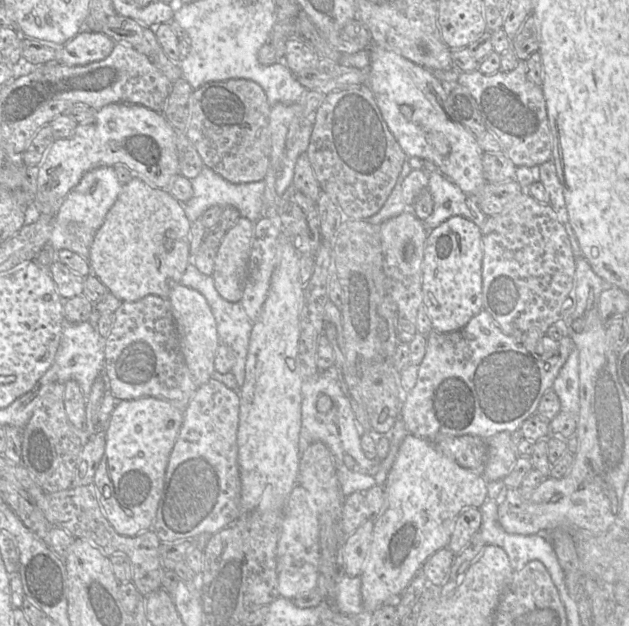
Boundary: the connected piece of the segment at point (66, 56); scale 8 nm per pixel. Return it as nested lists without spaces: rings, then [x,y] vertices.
[[[82,29],[59,48],[57,62],[67,66],[82,66],[107,58],[115,42],[102,32]]]

